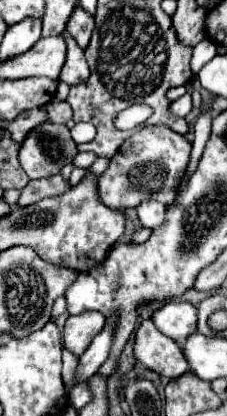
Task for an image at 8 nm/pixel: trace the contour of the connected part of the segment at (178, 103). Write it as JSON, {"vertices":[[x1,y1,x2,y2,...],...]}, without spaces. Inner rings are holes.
{"vertices":[[186,93,186,95,182,95,180,99,172,101,172,103,170,103,170,111,172,111,176,117,186,117,186,115,192,111,190,93]]}

